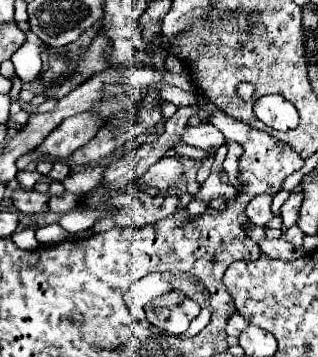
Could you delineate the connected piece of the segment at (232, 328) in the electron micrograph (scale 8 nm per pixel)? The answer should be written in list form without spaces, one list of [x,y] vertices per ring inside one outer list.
[[[235,312],[235,314],[229,318],[229,322],[227,322],[227,334],[229,334],[229,336],[239,336],[239,334],[247,328],[247,324],[249,324],[249,322],[247,322],[245,318],[241,318],[241,314]]]

